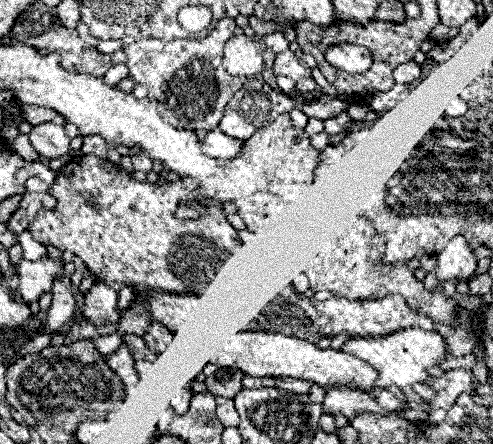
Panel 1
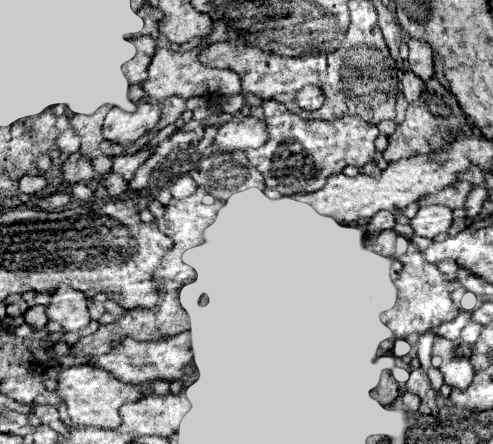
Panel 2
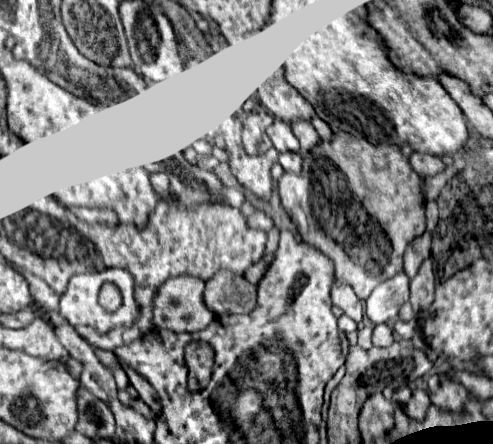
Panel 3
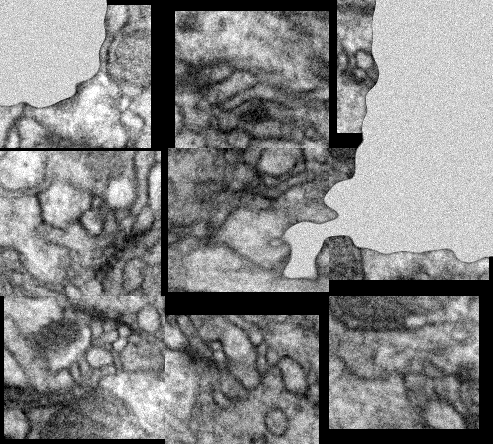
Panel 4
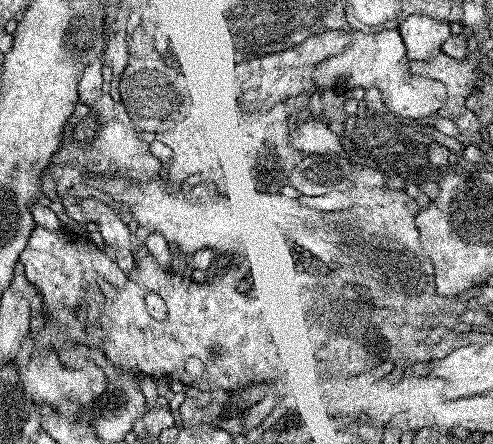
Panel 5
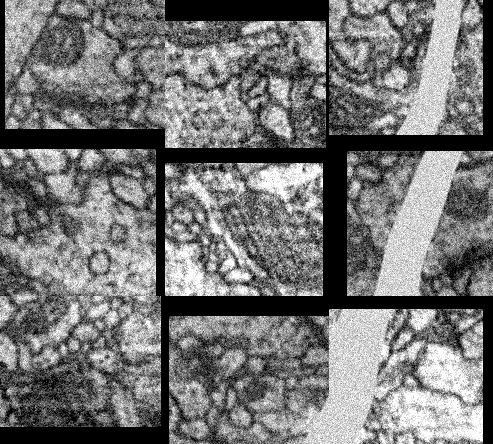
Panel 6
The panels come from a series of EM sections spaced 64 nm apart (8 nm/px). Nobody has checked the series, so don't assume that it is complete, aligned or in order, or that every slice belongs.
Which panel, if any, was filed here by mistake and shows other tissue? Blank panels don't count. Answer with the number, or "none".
3

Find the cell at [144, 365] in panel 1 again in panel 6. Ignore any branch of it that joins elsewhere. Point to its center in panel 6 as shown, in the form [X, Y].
[198, 429]

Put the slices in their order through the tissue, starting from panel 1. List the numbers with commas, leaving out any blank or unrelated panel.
1, 2, 5, 4, 6

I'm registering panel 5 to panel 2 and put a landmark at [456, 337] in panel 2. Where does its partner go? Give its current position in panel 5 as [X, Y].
[114, 383]

